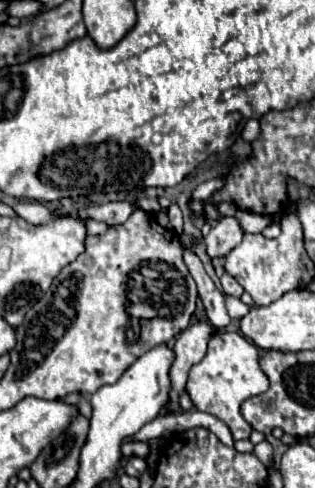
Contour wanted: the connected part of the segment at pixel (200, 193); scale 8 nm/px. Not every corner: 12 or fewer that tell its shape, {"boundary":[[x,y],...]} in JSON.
{"boundary":[[222,179],[200,183],[194,189],[192,199],[204,201],[218,191]]}

